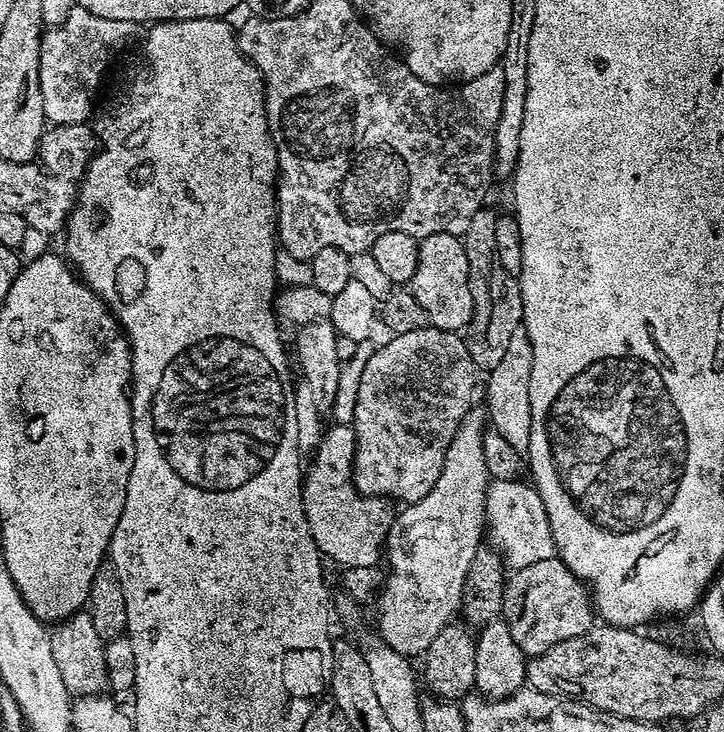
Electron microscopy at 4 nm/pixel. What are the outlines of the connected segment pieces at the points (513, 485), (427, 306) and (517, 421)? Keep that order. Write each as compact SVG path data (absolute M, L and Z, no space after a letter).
M497 476L488 495L488 505L490 548L509 573L523 574L534 566L542 566L542 562L561 559L562 544L554 527L554 512L549 508L539 483L532 481L531 484L528 478L518 476Z
M439 232L423 237L419 245L418 264L410 282L414 298L418 298L418 306L426 310L429 325L443 331L463 333L471 325L474 314L474 298L470 294L470 274L464 241L448 232Z
M518 330L514 338L510 338L510 346L498 366L490 369L486 376L486 398L492 404L496 417L495 423L502 426L508 435L508 441L521 449L525 454L531 453L536 446L536 416L530 402L532 369L535 368L535 354L528 333Z

